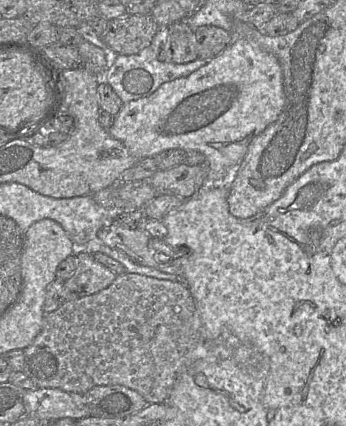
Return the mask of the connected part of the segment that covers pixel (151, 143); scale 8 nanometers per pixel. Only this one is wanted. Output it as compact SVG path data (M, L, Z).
M234 38L231 44L227 46L219 55L209 60L207 64L192 72L190 75L165 82L149 96L123 104L120 111L114 116L113 123L108 129L108 132L111 136L121 141L128 152L137 159L153 157L164 150L176 148L201 152L206 158L207 165L205 187L211 187L213 185L222 185L221 182L225 180L227 173L232 173L232 171L237 168L246 155L251 141L264 131L267 126L277 120L284 109L285 102L286 96L283 84L283 72L278 59L273 54L264 51L245 39Z

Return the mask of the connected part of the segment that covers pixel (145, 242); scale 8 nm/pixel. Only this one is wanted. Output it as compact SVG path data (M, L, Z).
M110 221L99 232L98 238L110 248L116 249L134 263L156 268L156 262L149 249L150 236L143 229L131 230Z

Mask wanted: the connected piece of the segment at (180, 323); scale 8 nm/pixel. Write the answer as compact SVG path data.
M139 274L117 275L113 283L102 291L62 303L55 311L45 314L41 331L33 342L24 349L23 372L37 388L58 388L67 392L86 393L96 386L121 385L138 392L148 404L164 403L180 374L196 360L196 348L200 343L200 318L190 290L183 281L170 281Z

